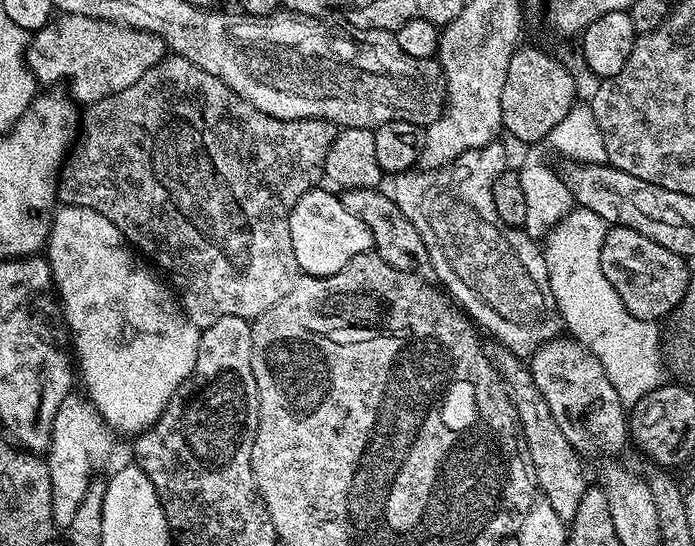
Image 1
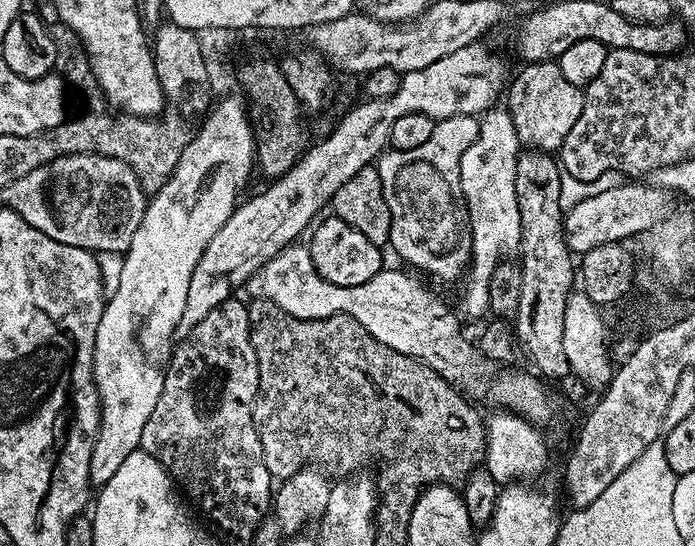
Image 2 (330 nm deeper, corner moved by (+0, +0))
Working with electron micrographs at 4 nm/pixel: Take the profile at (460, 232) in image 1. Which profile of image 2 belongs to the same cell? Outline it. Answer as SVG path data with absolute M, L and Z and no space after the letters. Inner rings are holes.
M455 116L454 118L438 120L434 126L434 134L430 134L430 139L425 144L418 146L414 150L398 150L397 148L389 147L380 153L380 158L374 165L382 178L382 190L384 191L384 197L388 203L390 218L392 219L390 248L393 248L406 263L413 264L414 267L421 268L422 271L429 272L432 276L441 276L444 280L459 281L467 269L468 261L472 259L472 227L468 224L468 205L465 204L464 195L460 189L460 167L462 166L462 154L466 154L466 150L470 150L474 138L478 138L479 133L480 121L474 116Z

